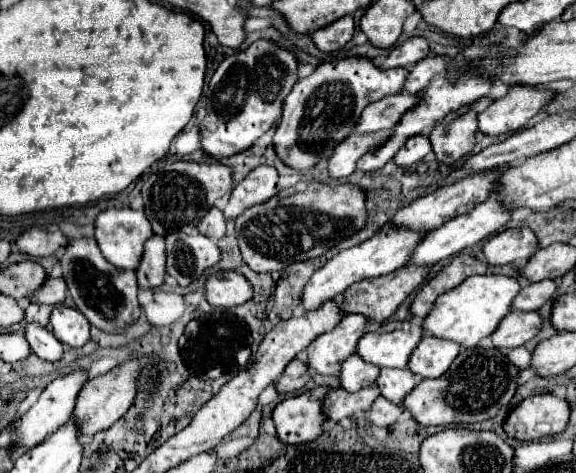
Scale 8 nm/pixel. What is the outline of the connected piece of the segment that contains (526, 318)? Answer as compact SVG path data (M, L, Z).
M510 310L500 322L500 326L492 332L492 346L500 352L506 352L510 348L518 348L524 342L532 340L540 330L542 318L538 312L520 312Z

